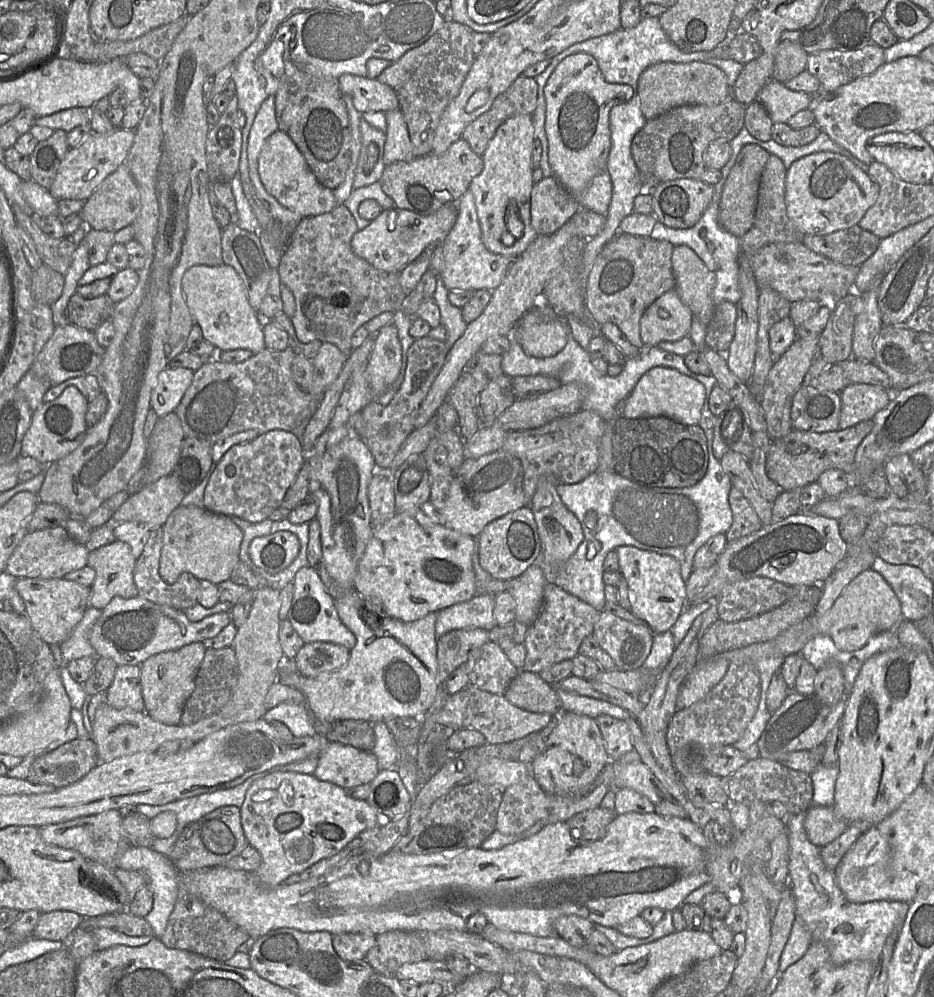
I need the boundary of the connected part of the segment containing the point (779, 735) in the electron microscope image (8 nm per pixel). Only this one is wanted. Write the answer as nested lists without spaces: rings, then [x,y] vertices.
[[[790,692],[782,705],[771,715],[759,740],[747,752],[750,758],[762,757],[777,761],[783,754],[812,750],[826,740],[829,732],[836,726],[845,710],[849,694],[836,705],[830,706],[822,702],[818,696],[803,695]]]

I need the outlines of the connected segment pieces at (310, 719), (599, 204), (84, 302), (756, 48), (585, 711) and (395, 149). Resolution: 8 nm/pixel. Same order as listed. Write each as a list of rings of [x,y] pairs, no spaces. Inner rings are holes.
[[[281,703],[268,710],[263,717],[268,723],[279,721],[285,724],[295,737],[314,736],[316,720],[307,703]]]
[[[607,170],[593,178],[587,189],[579,196],[582,209],[607,216],[612,198],[612,181]]]
[[[74,293],[67,304],[66,316],[69,323],[95,331],[99,325],[111,318],[115,303],[107,294],[86,299]]]
[[[741,30],[731,34],[726,42],[718,45],[712,53],[716,58],[735,60],[745,65],[759,57],[762,54],[762,48],[754,35]]]
[[[554,688],[560,699],[561,712],[574,712],[594,719],[600,715],[609,715],[620,720],[632,717],[628,711],[610,702]]]
[[[400,108],[385,113],[387,136],[384,146],[384,164],[414,159],[413,144],[409,137],[407,123]]]

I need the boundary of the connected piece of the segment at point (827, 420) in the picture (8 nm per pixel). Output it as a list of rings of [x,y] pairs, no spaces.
[[[803,384],[795,393],[791,406],[792,428],[818,433],[839,429],[840,394]]]

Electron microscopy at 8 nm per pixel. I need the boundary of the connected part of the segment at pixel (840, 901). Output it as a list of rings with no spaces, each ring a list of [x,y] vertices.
[[[802,812],[786,818],[790,847],[788,881],[795,899],[796,915],[810,930],[812,941],[822,942],[828,947],[834,964],[855,960],[877,963],[887,937],[898,928],[900,930],[909,903],[887,900],[849,902],[839,888],[834,872],[825,866],[820,854],[821,847],[809,841],[804,828],[805,816],[806,812]]]

